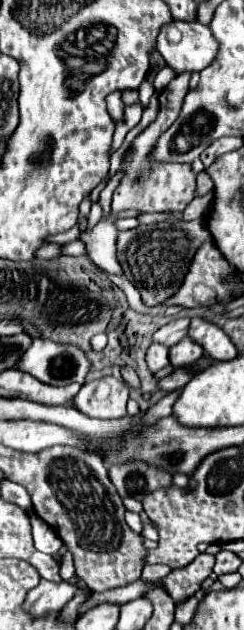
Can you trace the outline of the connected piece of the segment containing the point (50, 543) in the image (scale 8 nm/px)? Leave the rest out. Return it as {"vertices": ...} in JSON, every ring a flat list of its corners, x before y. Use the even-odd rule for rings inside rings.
{"vertices":[[32,514,30,516,30,522,32,522,32,536,34,536,34,546,40,550,40,552,46,552,46,554,56,554,58,548,62,546,62,540,56,536,56,532,44,522,40,520,40,516]]}

